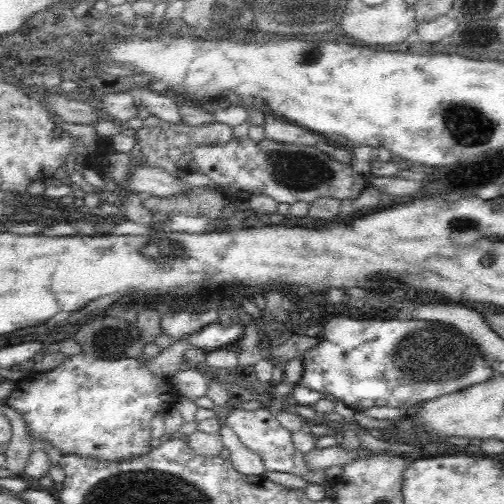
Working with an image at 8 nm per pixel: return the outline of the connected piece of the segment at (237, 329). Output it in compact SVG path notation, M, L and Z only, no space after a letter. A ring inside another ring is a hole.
M216 321L187 336L186 341L192 347L202 348L206 352L225 347L235 347L237 340L242 338L244 329L245 327L240 323L231 324L226 327Z

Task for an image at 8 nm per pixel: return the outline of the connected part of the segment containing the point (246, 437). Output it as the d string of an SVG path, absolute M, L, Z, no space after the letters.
M266 404L261 406L259 410L232 410L228 408L222 417L227 421L232 428L232 431L238 436L240 443L248 448L248 451L254 455L260 456L265 470L270 472L287 472L288 474L295 474L302 478L307 478L307 481L312 484L326 485L327 479L324 471L314 471L310 473L310 469L304 463L304 455L296 451L292 445L290 431L285 430L280 423L276 421L273 410Z

